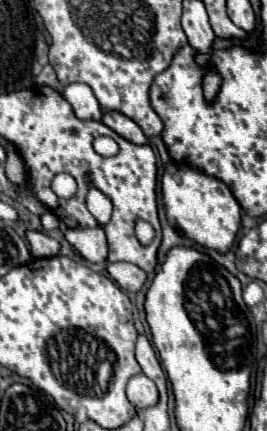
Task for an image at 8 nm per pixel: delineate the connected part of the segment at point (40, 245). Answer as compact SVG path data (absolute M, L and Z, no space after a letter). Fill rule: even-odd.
M25 231L29 249L33 257L53 257L59 253L59 243L55 239L51 239L49 235L45 235L43 231Z

